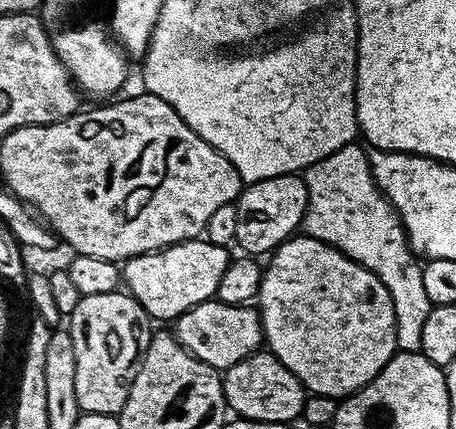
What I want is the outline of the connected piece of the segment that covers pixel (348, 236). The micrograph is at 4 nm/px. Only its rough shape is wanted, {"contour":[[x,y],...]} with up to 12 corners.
{"contour":[[365,147],[303,171],[302,230],[382,280],[397,351],[433,308]]}

